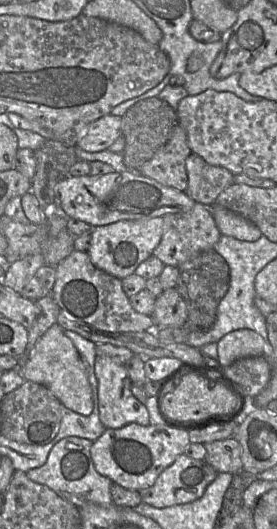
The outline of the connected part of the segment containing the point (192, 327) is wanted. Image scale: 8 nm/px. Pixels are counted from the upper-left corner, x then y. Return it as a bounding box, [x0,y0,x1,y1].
[176,249,230,332]

